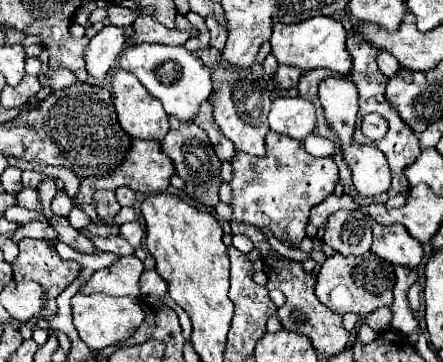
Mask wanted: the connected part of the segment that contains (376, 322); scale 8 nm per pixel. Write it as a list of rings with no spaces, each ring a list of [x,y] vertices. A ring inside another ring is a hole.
[[[383,306],[383,308],[377,308],[375,312],[371,312],[363,322],[367,326],[371,326],[375,332],[381,332],[381,330],[385,330],[385,328],[391,326],[391,318],[393,318],[393,310],[387,308],[387,306]]]

